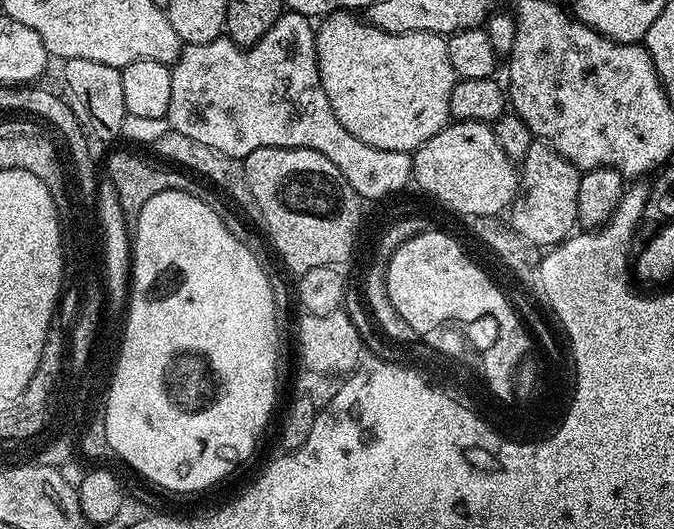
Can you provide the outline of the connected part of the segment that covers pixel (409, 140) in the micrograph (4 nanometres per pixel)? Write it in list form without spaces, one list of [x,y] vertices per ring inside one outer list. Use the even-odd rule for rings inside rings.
[[[351,11],[331,12],[329,16],[323,17],[319,21],[316,33],[316,61],[318,62],[318,74],[322,82],[322,90],[326,90],[326,98],[330,100],[330,106],[334,110],[334,118],[338,118],[338,122],[342,122],[342,126],[346,126],[346,130],[350,130],[350,134],[354,134],[354,138],[359,138],[362,142],[366,142],[366,146],[374,146],[378,150],[398,150],[399,152],[407,152],[409,154],[422,147],[430,138],[434,138],[434,134],[438,134],[438,130],[442,130],[445,124],[449,123],[450,117],[450,94],[452,88],[458,79],[455,70],[450,66],[450,54],[448,53],[448,42],[445,37],[436,36],[432,32],[407,32],[406,34],[390,34],[386,30],[378,30],[373,24],[360,20],[359,15],[353,14]]]

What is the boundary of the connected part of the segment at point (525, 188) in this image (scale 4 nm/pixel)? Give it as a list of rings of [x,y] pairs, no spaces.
[[[533,139],[526,158],[519,165],[520,187],[512,199],[510,227],[540,250],[561,244],[578,228],[578,186],[581,169],[575,168],[547,142]]]

